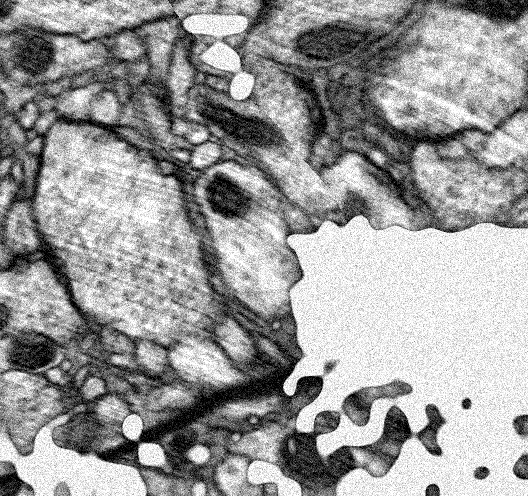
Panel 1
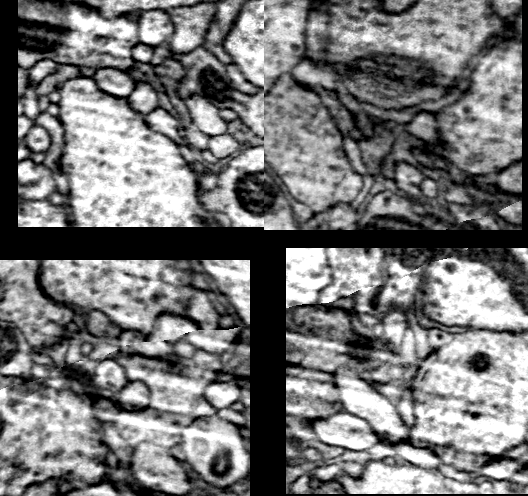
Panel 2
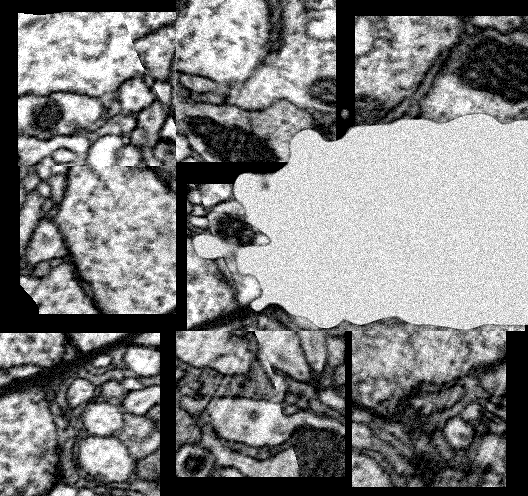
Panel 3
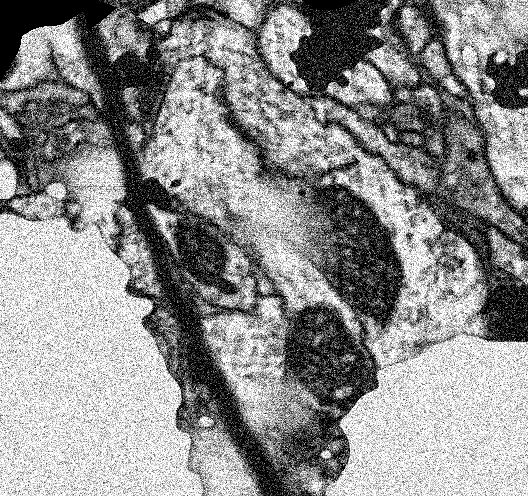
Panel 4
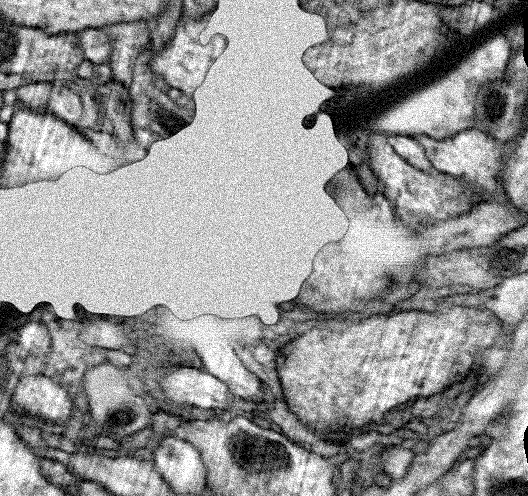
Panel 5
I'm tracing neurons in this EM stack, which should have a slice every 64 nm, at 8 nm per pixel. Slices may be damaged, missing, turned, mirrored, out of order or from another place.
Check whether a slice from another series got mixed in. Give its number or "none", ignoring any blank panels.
4

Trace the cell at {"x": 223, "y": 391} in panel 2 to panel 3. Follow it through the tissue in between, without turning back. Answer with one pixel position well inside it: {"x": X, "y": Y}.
{"x": 136, "y": 403}

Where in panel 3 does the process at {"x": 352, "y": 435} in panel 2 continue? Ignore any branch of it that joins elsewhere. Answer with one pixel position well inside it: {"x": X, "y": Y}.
{"x": 260, "y": 423}

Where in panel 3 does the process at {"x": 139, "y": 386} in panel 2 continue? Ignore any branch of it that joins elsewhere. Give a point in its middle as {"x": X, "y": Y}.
{"x": 103, "y": 419}

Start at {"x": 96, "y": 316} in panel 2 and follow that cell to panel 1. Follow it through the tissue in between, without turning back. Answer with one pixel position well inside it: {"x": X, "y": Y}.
{"x": 114, "y": 343}

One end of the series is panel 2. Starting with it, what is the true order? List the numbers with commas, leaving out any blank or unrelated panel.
2, 5, 1, 3

